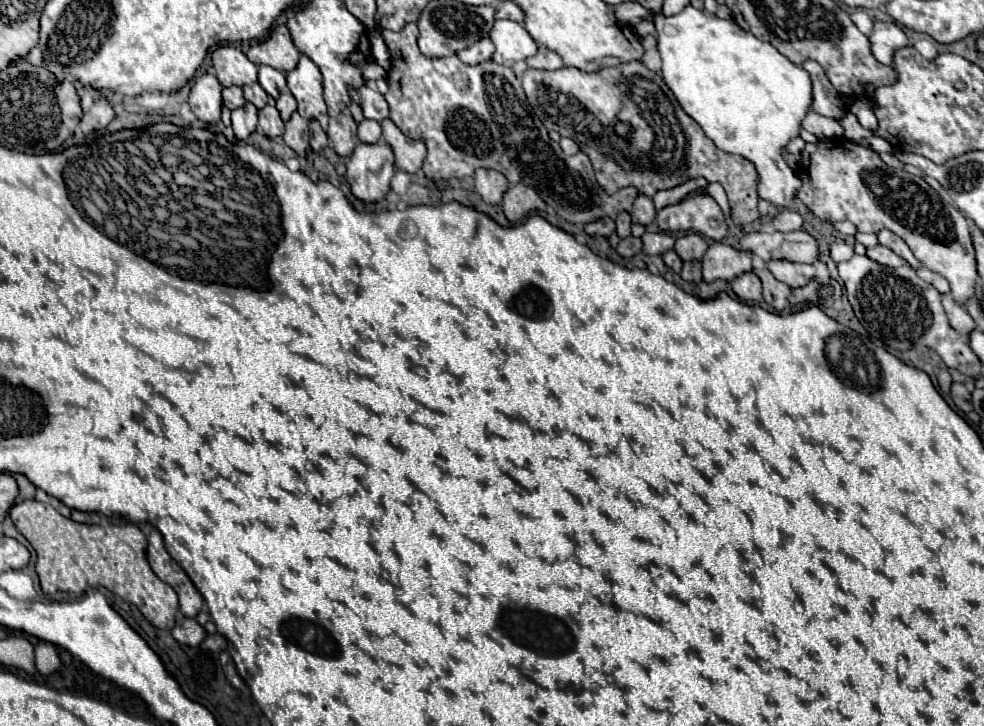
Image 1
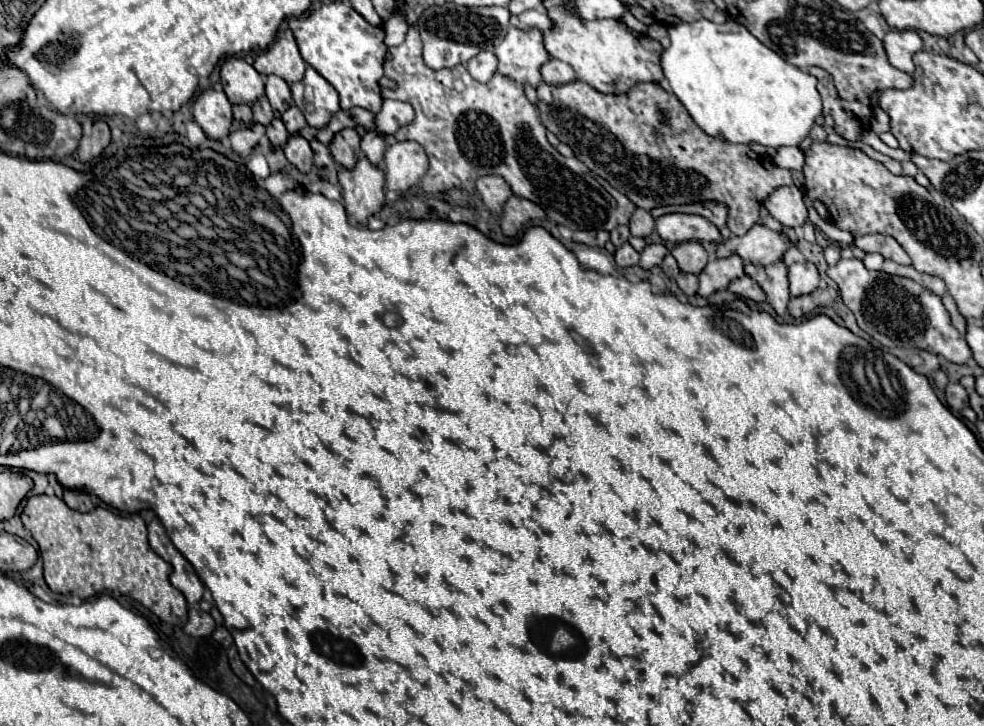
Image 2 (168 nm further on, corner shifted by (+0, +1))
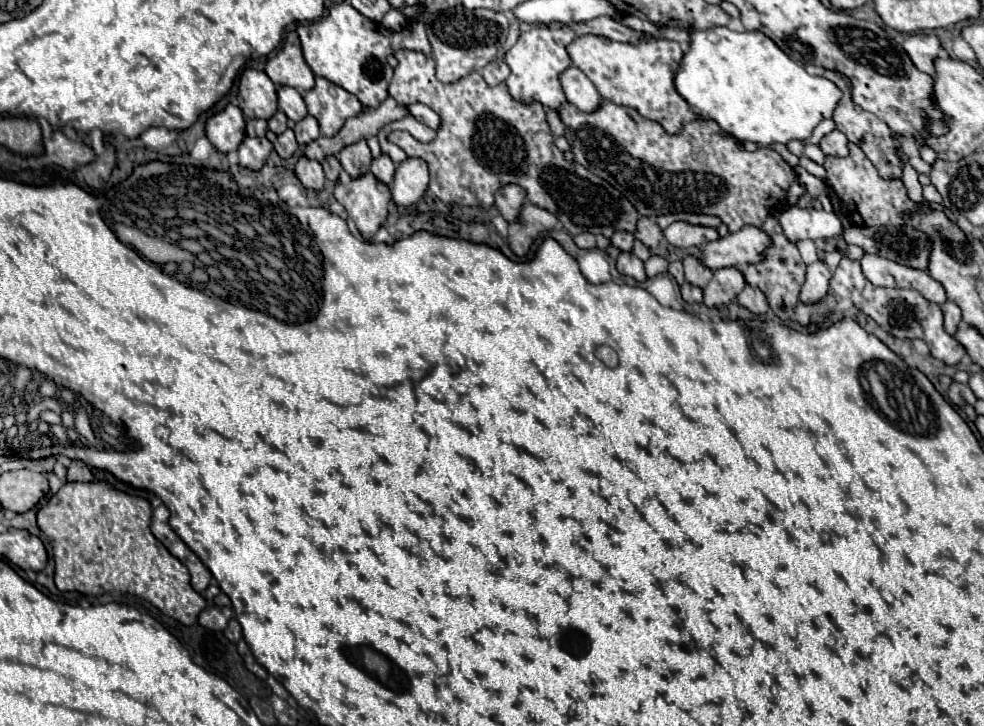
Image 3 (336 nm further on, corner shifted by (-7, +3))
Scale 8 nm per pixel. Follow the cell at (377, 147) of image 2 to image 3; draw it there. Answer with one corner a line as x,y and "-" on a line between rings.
380,156
380,158
376,158
372,164
370,164
370,172
380,180
380,182
384,182
384,184
390,184
392,182
392,178
394,178
394,162
390,160
390,158
386,158
386,156

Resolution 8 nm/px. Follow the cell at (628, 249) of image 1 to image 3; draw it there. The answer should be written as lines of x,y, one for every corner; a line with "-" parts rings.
620,252
620,256
616,258
616,270
624,276
630,276
638,282
646,282
646,270
644,270
644,262
640,258
636,258
632,252

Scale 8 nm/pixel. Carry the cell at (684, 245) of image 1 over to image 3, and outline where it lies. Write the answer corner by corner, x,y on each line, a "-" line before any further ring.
694,256
684,258
684,274
686,274
686,280
698,288
706,288
706,284
712,278
712,270
702,266
700,258
694,258

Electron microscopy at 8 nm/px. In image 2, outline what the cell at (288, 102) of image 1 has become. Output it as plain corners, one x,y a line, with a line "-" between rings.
291,104
291,106
281,114
281,120
283,120
285,128
289,130
289,134
295,134
295,132
299,132
299,130
305,126
305,116
303,116
303,112
301,112
295,104

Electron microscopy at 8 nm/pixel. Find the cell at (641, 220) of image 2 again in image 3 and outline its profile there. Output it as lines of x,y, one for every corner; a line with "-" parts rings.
646,216
638,220
638,228
636,228
634,236
636,236
636,240
640,240
642,244
646,244
648,248
656,248
656,246
660,244
660,240
664,238
660,226
658,226
654,220
646,218

